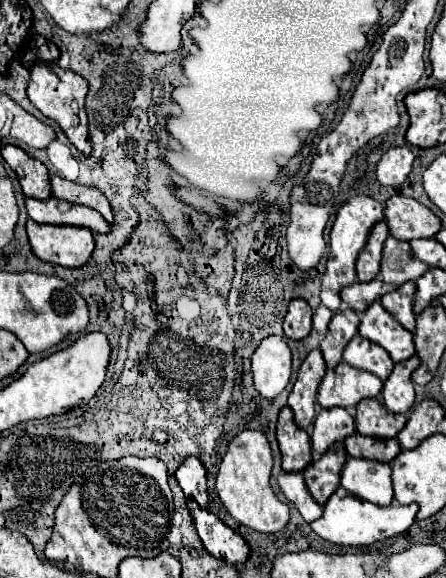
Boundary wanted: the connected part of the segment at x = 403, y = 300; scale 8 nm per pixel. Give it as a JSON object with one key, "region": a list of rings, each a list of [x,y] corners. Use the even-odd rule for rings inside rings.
{"region":[[[407,281],[395,291],[383,295],[379,303],[411,333],[415,333],[415,313],[413,313],[413,297],[415,297],[415,281]]]}

